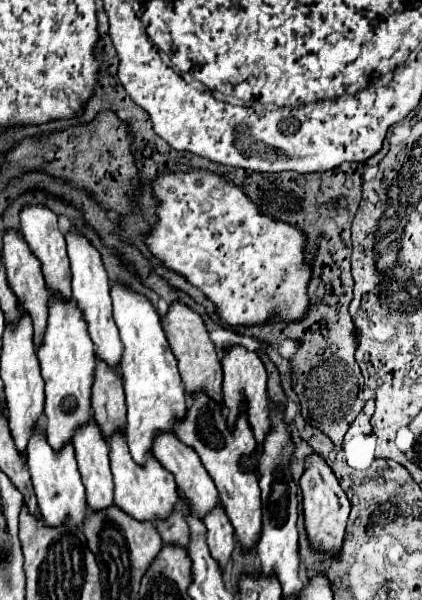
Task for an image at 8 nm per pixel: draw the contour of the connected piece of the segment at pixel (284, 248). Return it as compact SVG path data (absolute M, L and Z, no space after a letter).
M210 171L190 173L162 173L154 181L154 193L160 201L158 223L152 227L146 239L150 251L164 261L170 269L184 275L190 283L206 293L218 307L220 317L230 325L256 325L266 323L272 313L278 313L286 321L302 319L308 309L306 287L310 269L304 265L304 235L296 227L272 221L260 215L258 207L240 191L240 187L226 183L222 177Z

